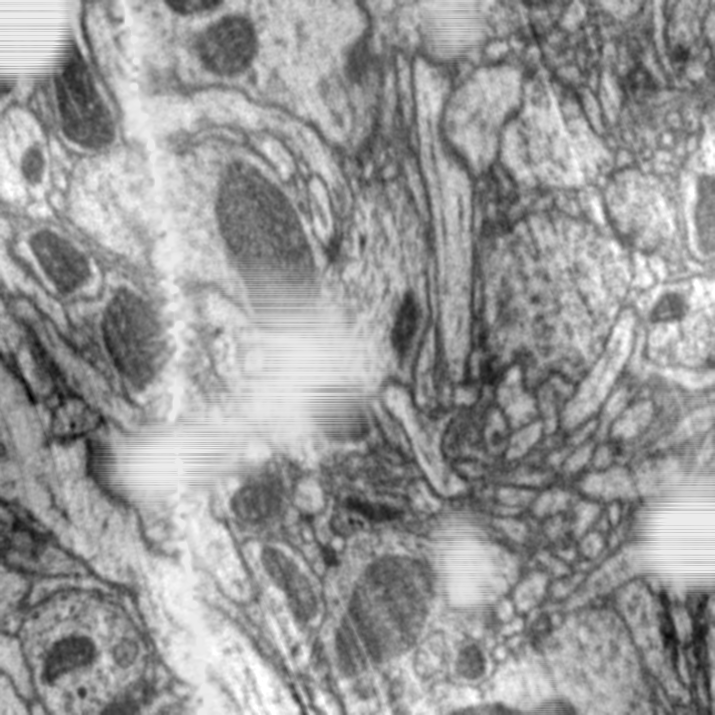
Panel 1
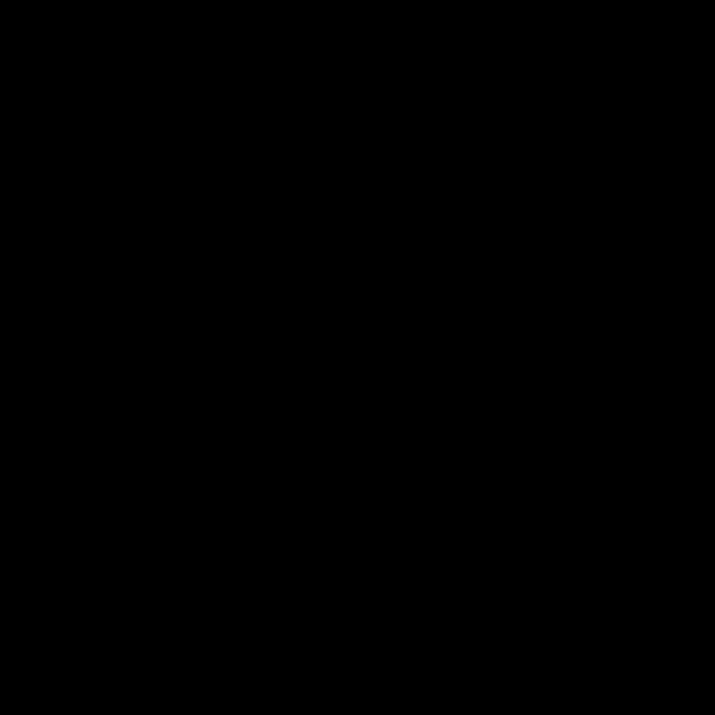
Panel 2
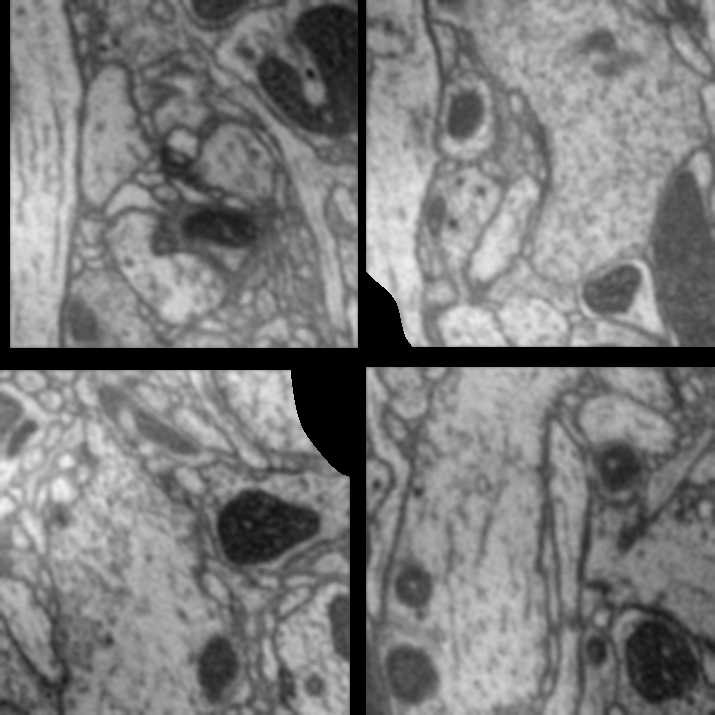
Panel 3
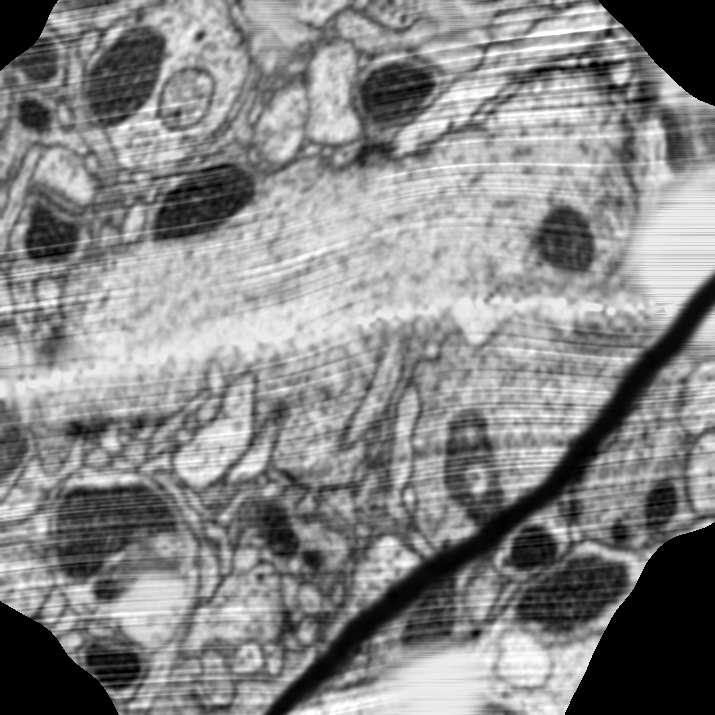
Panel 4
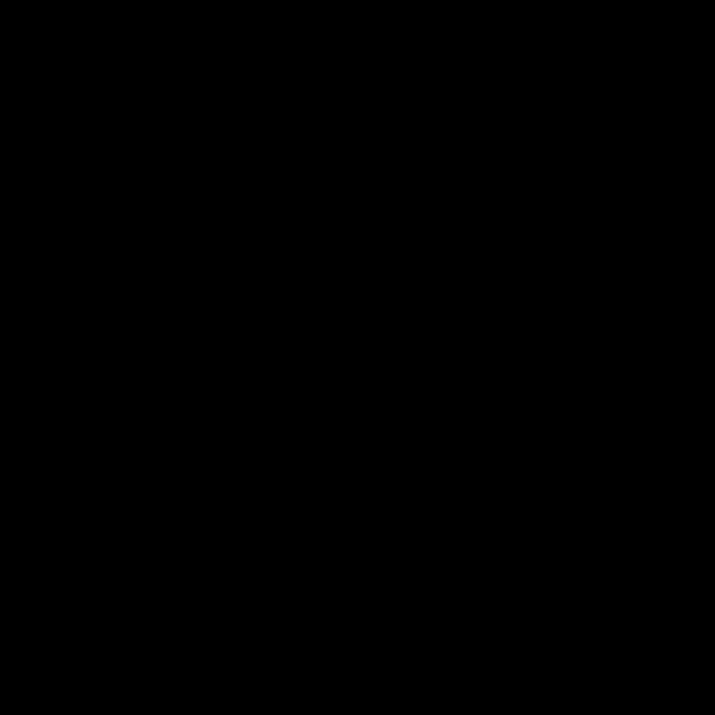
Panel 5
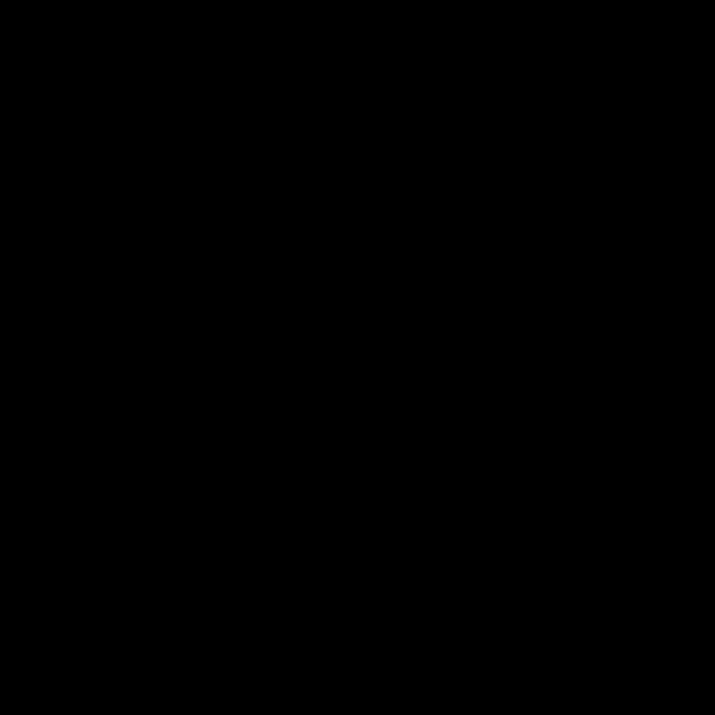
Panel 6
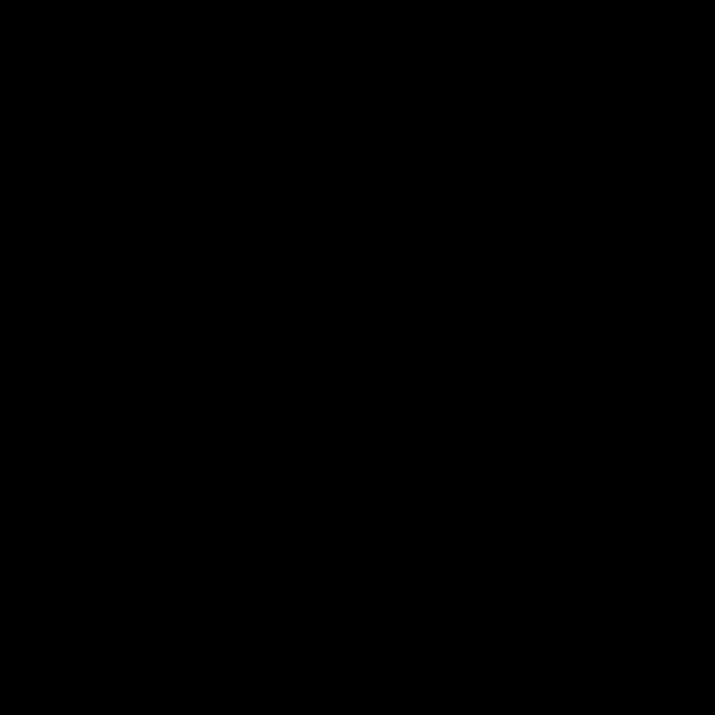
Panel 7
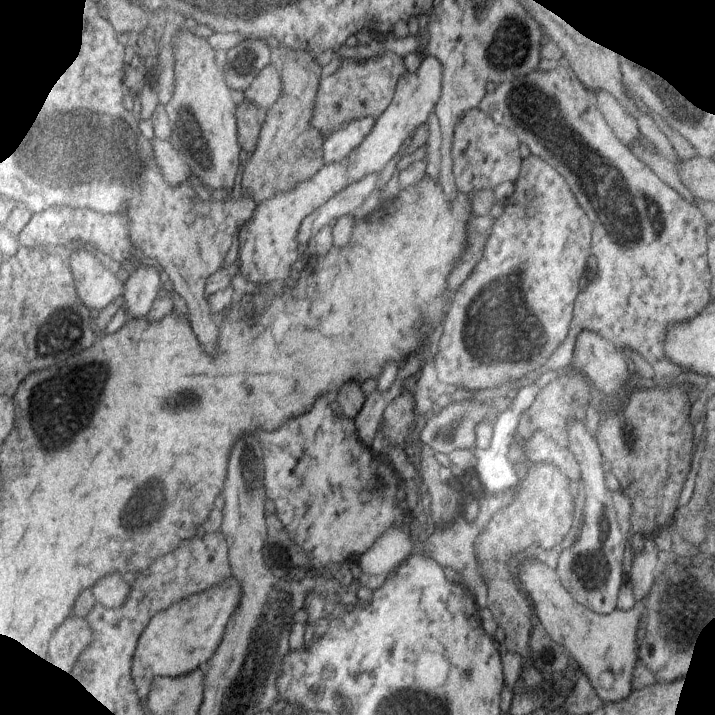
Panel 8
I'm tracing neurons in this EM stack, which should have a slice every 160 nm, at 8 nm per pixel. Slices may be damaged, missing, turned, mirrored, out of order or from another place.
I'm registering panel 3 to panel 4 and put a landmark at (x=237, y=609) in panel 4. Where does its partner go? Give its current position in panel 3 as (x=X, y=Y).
(x=206, y=127)

